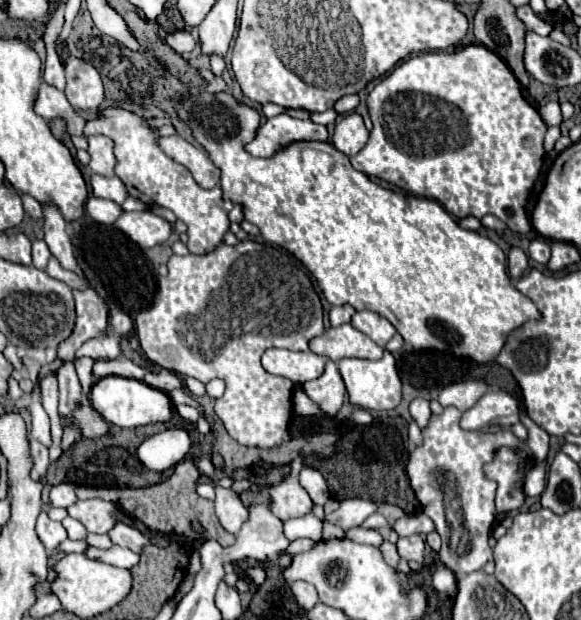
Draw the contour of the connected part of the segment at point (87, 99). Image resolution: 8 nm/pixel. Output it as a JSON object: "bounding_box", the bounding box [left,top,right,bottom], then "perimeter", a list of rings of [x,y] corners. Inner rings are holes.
{"bounding_box":[65,58,103,112],"perimeter":[[[69,58],[65,64],[67,88],[65,96],[77,110],[95,112],[103,102],[103,82],[99,72],[79,58]]]}

